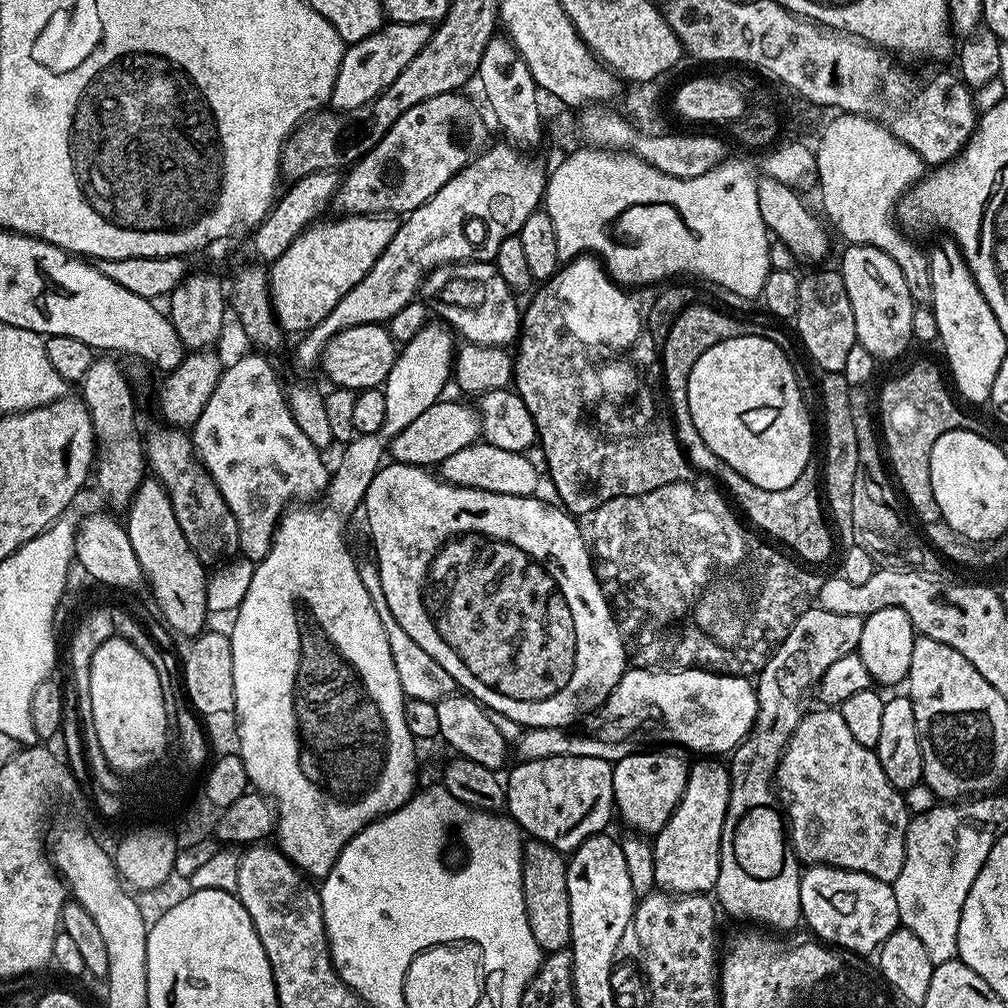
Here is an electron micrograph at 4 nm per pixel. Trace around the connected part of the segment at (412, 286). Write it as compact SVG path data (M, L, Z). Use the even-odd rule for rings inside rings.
M503 143L496 144L493 148L485 147L461 172L454 174L454 178L450 178L450 182L446 182L446 186L442 186L438 194L434 194L413 212L407 213L401 219L404 221L399 221L392 240L384 247L372 269L340 299L338 306L330 310L321 324L316 324L299 337L300 345L296 348L296 356L302 363L315 365L330 338L334 338L342 330L359 324L384 324L391 321L392 316L402 310L402 306L417 299L431 268L439 269L462 260L495 261L498 246L502 246L507 236L517 235L522 222L526 222L526 218L530 218L530 214L541 207L546 187L546 172L534 161L527 160L524 157L527 155L519 147Z

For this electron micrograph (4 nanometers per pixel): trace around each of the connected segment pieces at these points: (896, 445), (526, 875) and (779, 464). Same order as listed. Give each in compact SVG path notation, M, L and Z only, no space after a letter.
M920 360L910 365L901 376L894 377L880 392L878 424L881 429L884 427L882 444L886 449L886 460L910 512L912 507L911 515L916 515L924 526L940 520L938 502L934 502L934 490L930 486L930 450L934 450L934 442L938 442L938 438L950 430L965 428L971 432L980 432L982 428L974 417L967 416L952 401L953 393L946 383L942 368L941 372L938 365Z
M528 838L523 841L520 861L526 918L530 922L530 934L534 934L534 942L538 942L541 953L544 954L568 948L572 942L572 931L570 894L566 890L568 861L565 853L554 850L554 846L546 842Z
M739 336L710 346L688 375L688 405L702 442L762 490L786 490L810 466L812 420L790 356L770 338Z

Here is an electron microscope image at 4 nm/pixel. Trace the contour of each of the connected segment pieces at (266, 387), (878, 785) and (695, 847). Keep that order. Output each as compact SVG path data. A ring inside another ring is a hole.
M264 354L252 355L256 356L244 356L223 369L217 388L210 394L201 416L191 425L190 435L200 463L214 478L222 498L226 498L226 506L230 506L238 522L240 552L249 560L258 562L266 558L276 526L289 505L315 501L328 491L330 468L320 457L323 456L321 449L316 448L302 430L298 430L298 422L294 422L288 405L285 385L280 385L280 376L268 361L271 359Z
M832 706L819 710L821 712L809 711L801 718L776 767L774 784L786 801L790 847L796 859L805 865L830 864L833 868L865 872L879 880L895 882L898 874L902 874L910 819L904 792L886 778L886 770L882 770L882 762L878 762L875 751L862 746L862 742L857 742L854 734L850 734L839 710Z
M700 758L697 760L700 760L700 761L698 761L697 764L693 763L691 767L689 767L688 781L686 782L686 790L682 794L682 798L678 802L678 806L674 810L674 814L670 814L670 822L666 822L666 826L662 826L662 830L660 832L655 833L654 843L652 844L652 853L654 854L654 878L656 879L656 883L657 885L659 885L661 889L663 889L663 891L670 892L673 894L708 894L708 893L711 893L713 889L715 889L716 879L718 878L718 866L720 865L720 843L722 842L722 826L724 825L724 819L726 818L726 810L728 809L728 799L730 798L730 786L732 785L732 783L730 782L730 778L728 777L727 767L725 767L723 763L720 765L719 762L716 761L719 759Z

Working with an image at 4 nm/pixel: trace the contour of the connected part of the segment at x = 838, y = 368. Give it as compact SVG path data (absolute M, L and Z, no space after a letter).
M821 267L821 272L808 272L800 276L798 286L798 310L794 317L796 332L808 351L807 359L820 367L821 373L841 372L846 366L846 357L856 342L854 310L846 294L839 271Z

